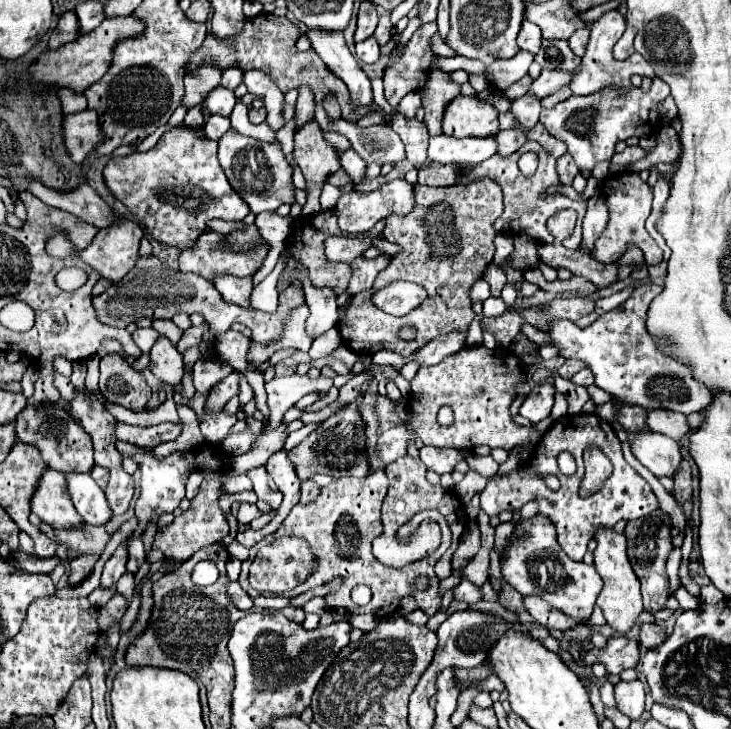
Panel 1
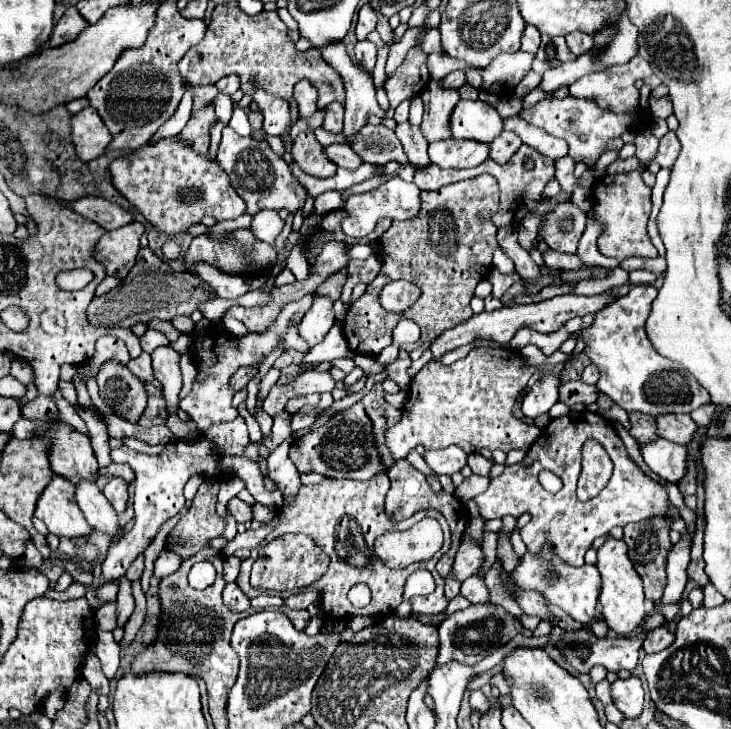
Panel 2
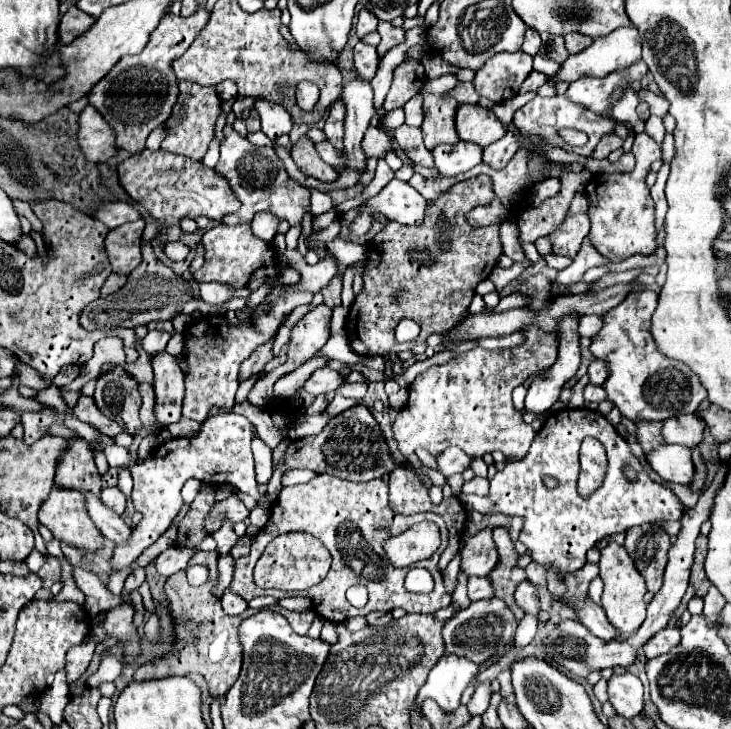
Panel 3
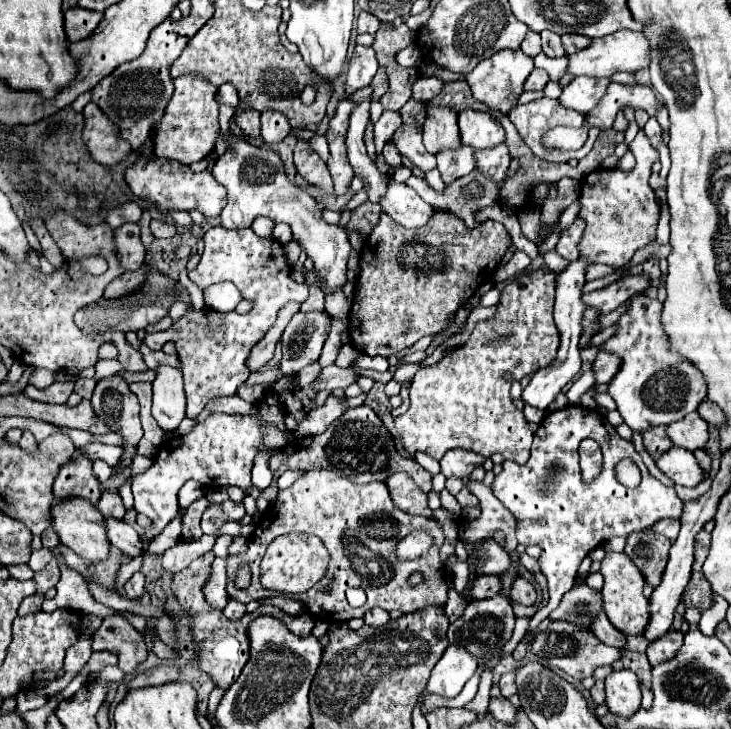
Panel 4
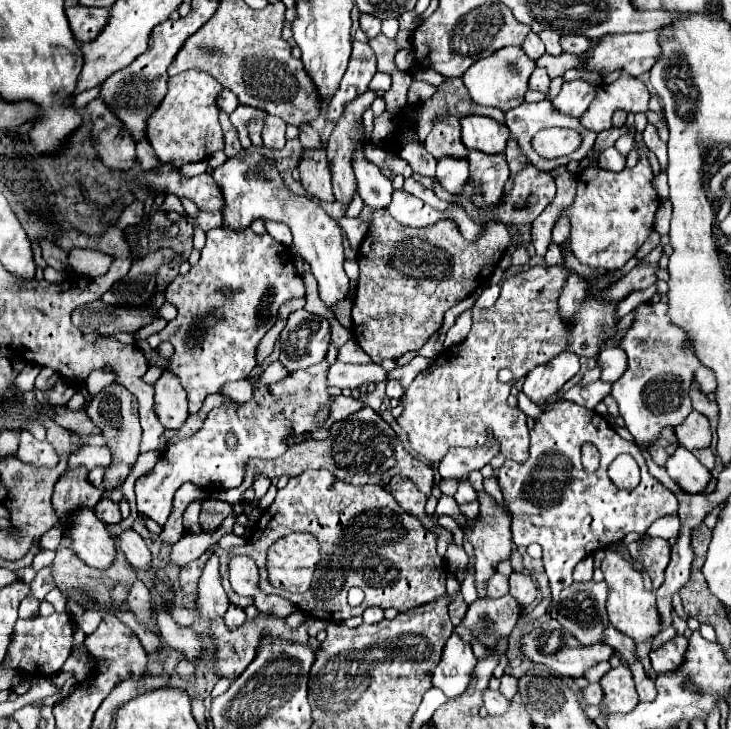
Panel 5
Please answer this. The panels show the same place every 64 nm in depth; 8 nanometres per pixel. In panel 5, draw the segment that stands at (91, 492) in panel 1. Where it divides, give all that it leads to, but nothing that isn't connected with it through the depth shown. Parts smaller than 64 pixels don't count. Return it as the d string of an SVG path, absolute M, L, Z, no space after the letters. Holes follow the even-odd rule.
M134 528L118 532L114 538L116 538L116 546L126 554L126 560L134 568L146 568L150 564L150 550L146 548L144 540Z

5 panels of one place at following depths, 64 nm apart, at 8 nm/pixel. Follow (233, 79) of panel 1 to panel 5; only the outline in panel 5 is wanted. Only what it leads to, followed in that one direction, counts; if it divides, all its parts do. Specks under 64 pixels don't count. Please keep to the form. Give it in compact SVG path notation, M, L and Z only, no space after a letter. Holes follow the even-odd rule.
M222 90L220 94L218 94L218 100L216 100L216 104L218 104L218 108L222 108L224 112L232 112L236 106L238 106L238 98L236 98L236 94L232 92L232 90Z

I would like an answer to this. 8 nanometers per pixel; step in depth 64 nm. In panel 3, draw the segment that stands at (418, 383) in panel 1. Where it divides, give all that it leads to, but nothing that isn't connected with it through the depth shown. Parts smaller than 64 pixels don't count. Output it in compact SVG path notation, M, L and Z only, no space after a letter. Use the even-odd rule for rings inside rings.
M536 326L524 328L526 342L520 348L510 350L482 350L474 348L466 352L464 356L454 358L448 364L442 366L430 366L422 374L416 376L416 380L408 386L408 404L402 412L398 412L398 418L392 426L394 440L398 444L398 450L404 458L408 458L418 448L426 448L432 456L444 452L448 446L462 448L468 456L484 456L486 452L500 450L506 458L522 460L536 436L534 428L522 420L522 414L514 410L512 404L512 390L520 384L524 384L532 374L550 368L556 362L556 340L554 334L546 334L538 330Z

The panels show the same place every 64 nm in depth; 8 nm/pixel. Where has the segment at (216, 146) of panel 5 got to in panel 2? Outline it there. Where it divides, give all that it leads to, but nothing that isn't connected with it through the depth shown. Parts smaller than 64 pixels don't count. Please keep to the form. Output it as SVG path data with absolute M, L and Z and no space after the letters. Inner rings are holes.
M194 86L194 106L192 118L186 128L180 132L180 138L190 142L200 154L204 154L210 146L210 126L216 120L212 100L218 94L216 86Z

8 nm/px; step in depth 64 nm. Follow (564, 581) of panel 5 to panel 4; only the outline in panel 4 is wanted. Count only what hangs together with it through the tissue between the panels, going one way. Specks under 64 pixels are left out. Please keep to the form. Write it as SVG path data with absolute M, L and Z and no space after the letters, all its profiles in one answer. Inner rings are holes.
M566 406L548 414L540 428L534 432L532 454L526 464L506 460L502 472L492 482L494 496L514 514L518 520L516 538L518 544L538 546L542 550L538 564L548 580L548 604L538 612L546 618L572 588L576 572L582 560L600 542L614 536L628 536L634 530L644 530L662 518L680 518L682 500L674 488L654 480L646 470L634 444L620 438L616 428L606 420L600 410L582 406ZM584 438L594 438L602 446L604 466L598 480L590 486L582 484L578 466L578 446ZM624 458L634 460L642 472L642 482L628 490L616 480L616 464Z

